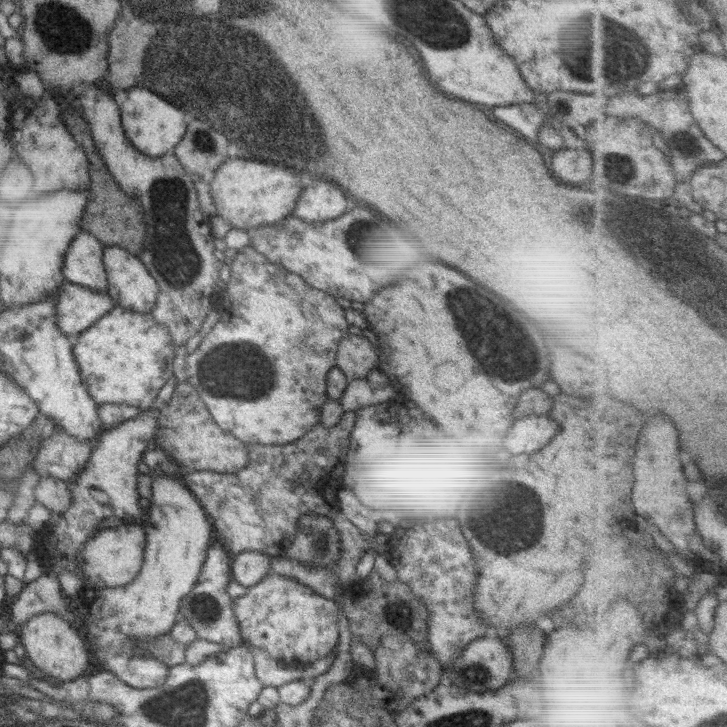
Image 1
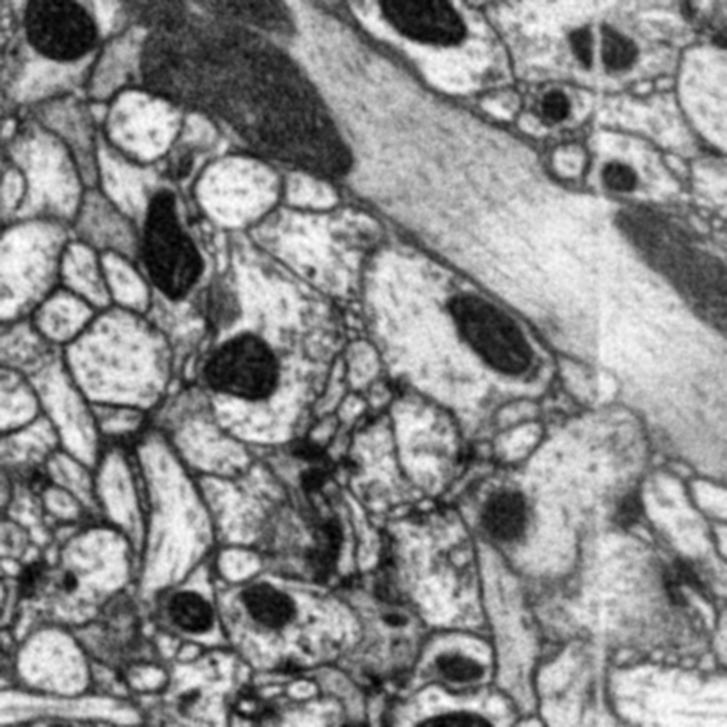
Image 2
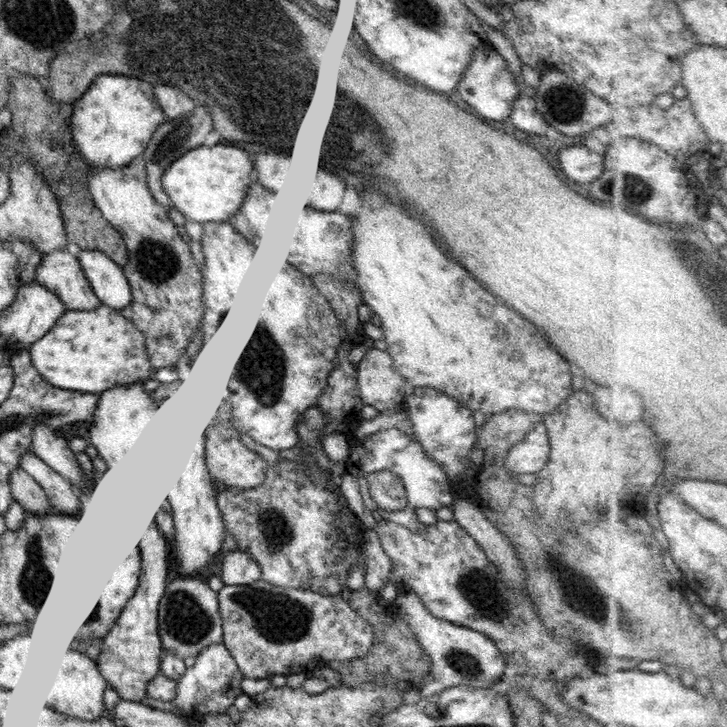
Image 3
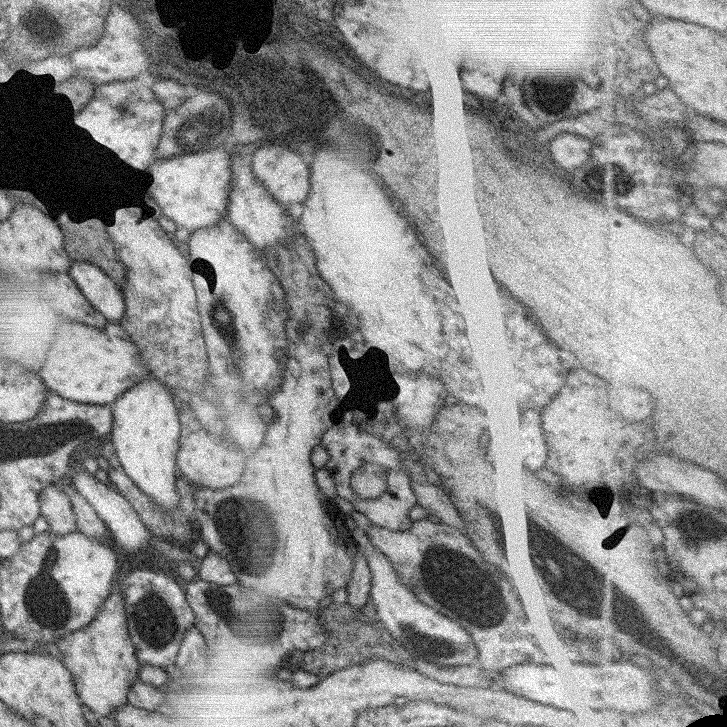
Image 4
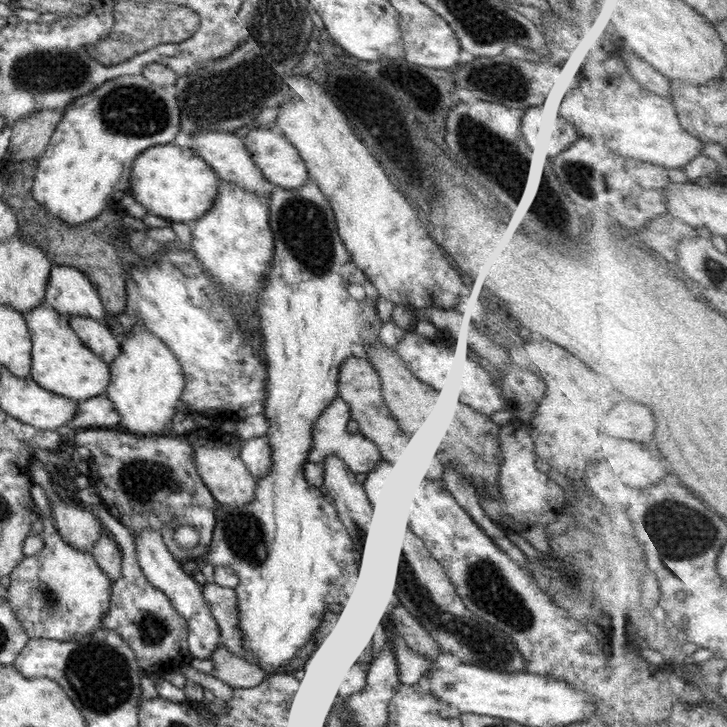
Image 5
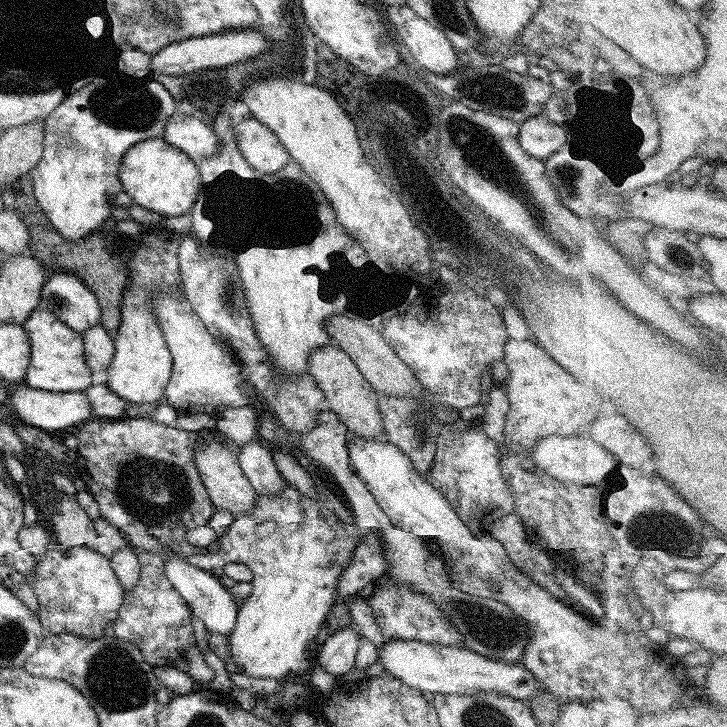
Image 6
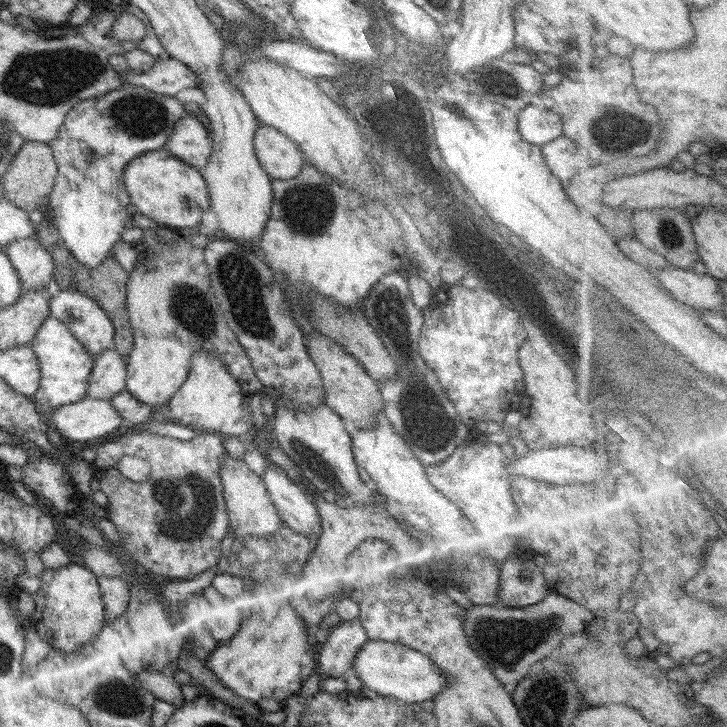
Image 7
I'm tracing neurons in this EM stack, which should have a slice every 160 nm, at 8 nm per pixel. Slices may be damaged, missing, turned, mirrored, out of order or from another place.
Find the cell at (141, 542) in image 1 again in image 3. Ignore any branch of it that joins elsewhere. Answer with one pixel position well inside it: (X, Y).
(34, 577)

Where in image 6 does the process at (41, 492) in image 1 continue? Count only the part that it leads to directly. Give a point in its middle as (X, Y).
(75, 529)

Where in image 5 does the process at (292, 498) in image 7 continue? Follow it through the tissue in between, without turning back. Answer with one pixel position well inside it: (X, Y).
(255, 454)

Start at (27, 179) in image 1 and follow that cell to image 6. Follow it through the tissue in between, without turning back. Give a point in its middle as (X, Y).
(6, 229)

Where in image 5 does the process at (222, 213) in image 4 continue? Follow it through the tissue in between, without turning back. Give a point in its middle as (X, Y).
(171, 181)

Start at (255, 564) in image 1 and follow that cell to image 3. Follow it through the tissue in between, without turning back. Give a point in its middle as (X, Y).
(237, 568)

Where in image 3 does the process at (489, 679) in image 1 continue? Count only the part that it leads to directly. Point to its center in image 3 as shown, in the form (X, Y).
(463, 657)

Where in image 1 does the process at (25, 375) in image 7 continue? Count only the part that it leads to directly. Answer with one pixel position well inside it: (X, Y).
(77, 310)

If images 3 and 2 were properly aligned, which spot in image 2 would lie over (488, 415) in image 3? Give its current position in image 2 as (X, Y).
(472, 408)

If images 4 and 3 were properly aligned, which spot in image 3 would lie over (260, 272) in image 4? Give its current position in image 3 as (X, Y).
(288, 274)

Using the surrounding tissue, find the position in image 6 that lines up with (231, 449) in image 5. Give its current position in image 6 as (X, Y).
(221, 443)

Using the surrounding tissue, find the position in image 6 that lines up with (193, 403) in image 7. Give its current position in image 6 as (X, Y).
(178, 390)

